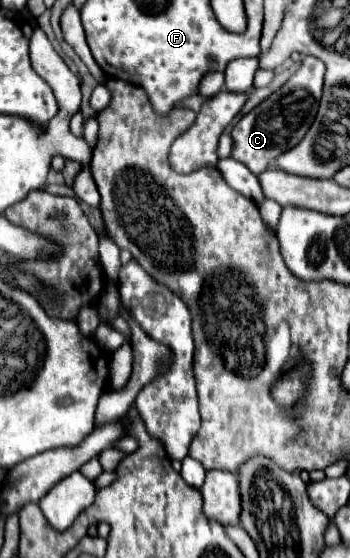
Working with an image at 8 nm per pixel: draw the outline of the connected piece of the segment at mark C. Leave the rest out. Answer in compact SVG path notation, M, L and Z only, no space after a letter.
M305 56L301 60L299 70L277 92L273 92L265 102L261 102L257 108L245 114L233 126L233 132L231 132L235 140L233 158L245 164L251 172L261 174L263 170L271 168L277 156L281 156L283 152L291 150L297 142L301 142L301 138L307 134L309 126L313 124L319 108L323 74L325 74L325 64L315 56Z

